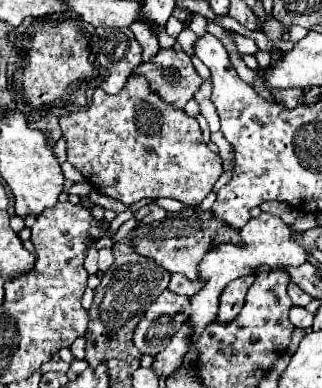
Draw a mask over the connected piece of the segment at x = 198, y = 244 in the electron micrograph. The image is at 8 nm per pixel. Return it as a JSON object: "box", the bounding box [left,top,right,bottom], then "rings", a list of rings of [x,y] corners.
{"box":[131,208,239,280],"rings":[[[185,208],[181,212],[167,212],[167,216],[153,224],[137,224],[135,238],[131,238],[133,252],[145,258],[155,260],[167,272],[179,272],[189,280],[197,280],[197,266],[203,254],[209,250],[211,240],[217,242],[233,242],[239,244],[239,232],[233,228],[225,228],[211,212],[201,212],[197,208]]]}

